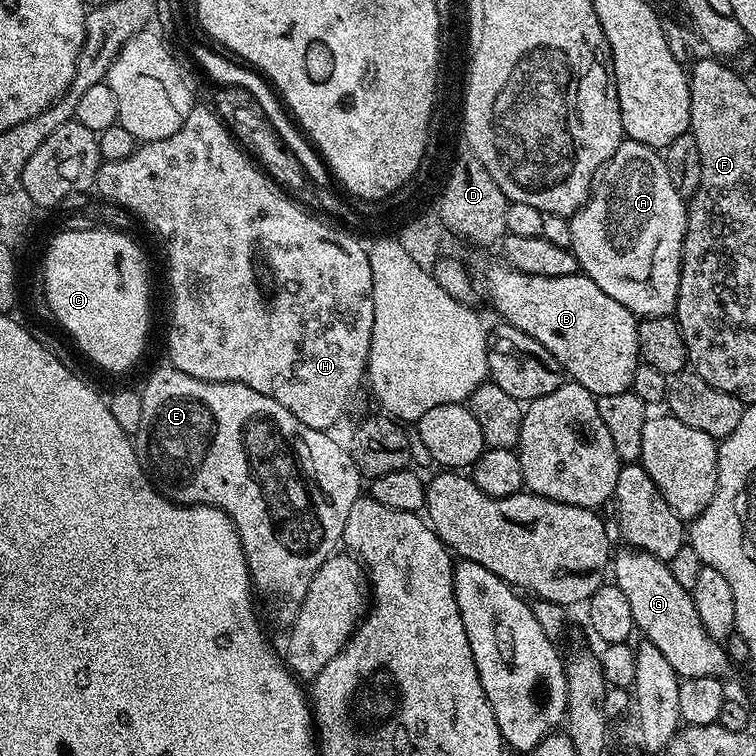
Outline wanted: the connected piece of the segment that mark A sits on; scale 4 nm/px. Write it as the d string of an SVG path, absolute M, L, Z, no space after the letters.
M625 138L604 165L588 201L570 218L570 251L580 263L580 272L589 276L602 294L610 294L614 302L622 302L633 316L672 316L680 293L687 229L688 206L685 197L674 190L674 182L670 182L663 155L642 142Z

